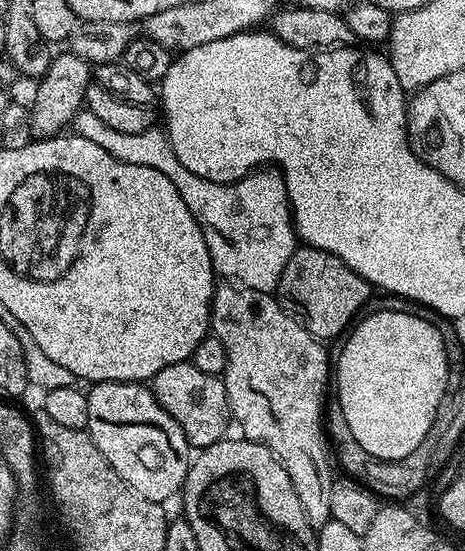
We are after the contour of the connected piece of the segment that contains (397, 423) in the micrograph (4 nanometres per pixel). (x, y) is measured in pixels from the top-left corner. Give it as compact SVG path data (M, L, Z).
M376 309L376 314L360 317L354 323L353 329L346 335L347 343L343 346L343 351L339 354L339 375L334 375L333 386L336 391L343 394L343 411L345 411L345 422L351 425L352 431L359 438L359 443L363 448L368 450L373 456L386 456L394 460L396 456L409 456L414 452L415 442L425 440L425 436L429 432L429 428L434 426L440 417L439 405L443 402L443 397L449 394L447 388L447 375L449 367L447 364L447 353L445 352L445 344L441 340L441 332L439 327L431 323L430 317L423 314L412 314L410 309L405 310L384 310Z

